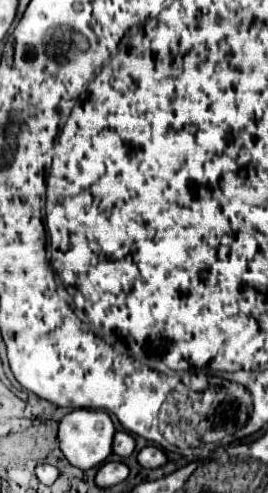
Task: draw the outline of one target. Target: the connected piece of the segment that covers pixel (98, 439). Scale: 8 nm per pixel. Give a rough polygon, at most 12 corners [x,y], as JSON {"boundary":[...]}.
{"boundary":[[75,409],[59,423],[59,447],[87,471],[109,457],[113,421]]}

